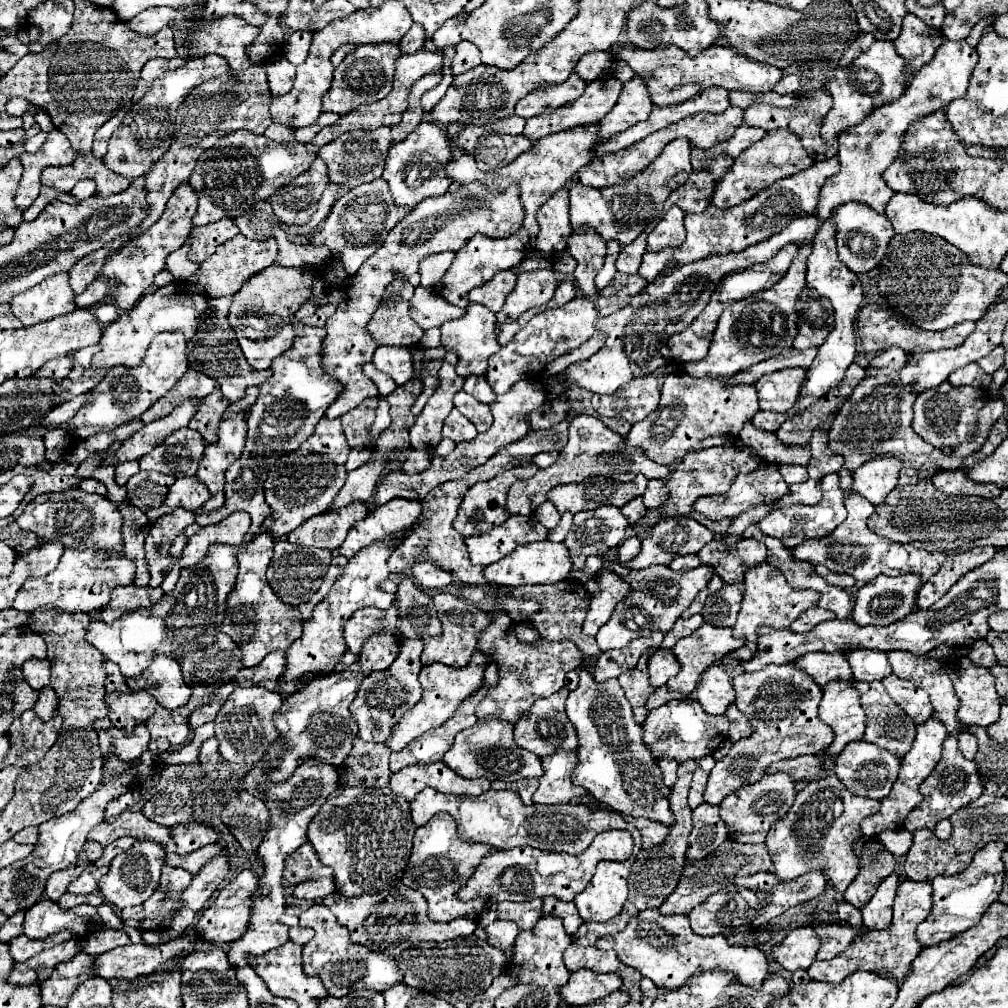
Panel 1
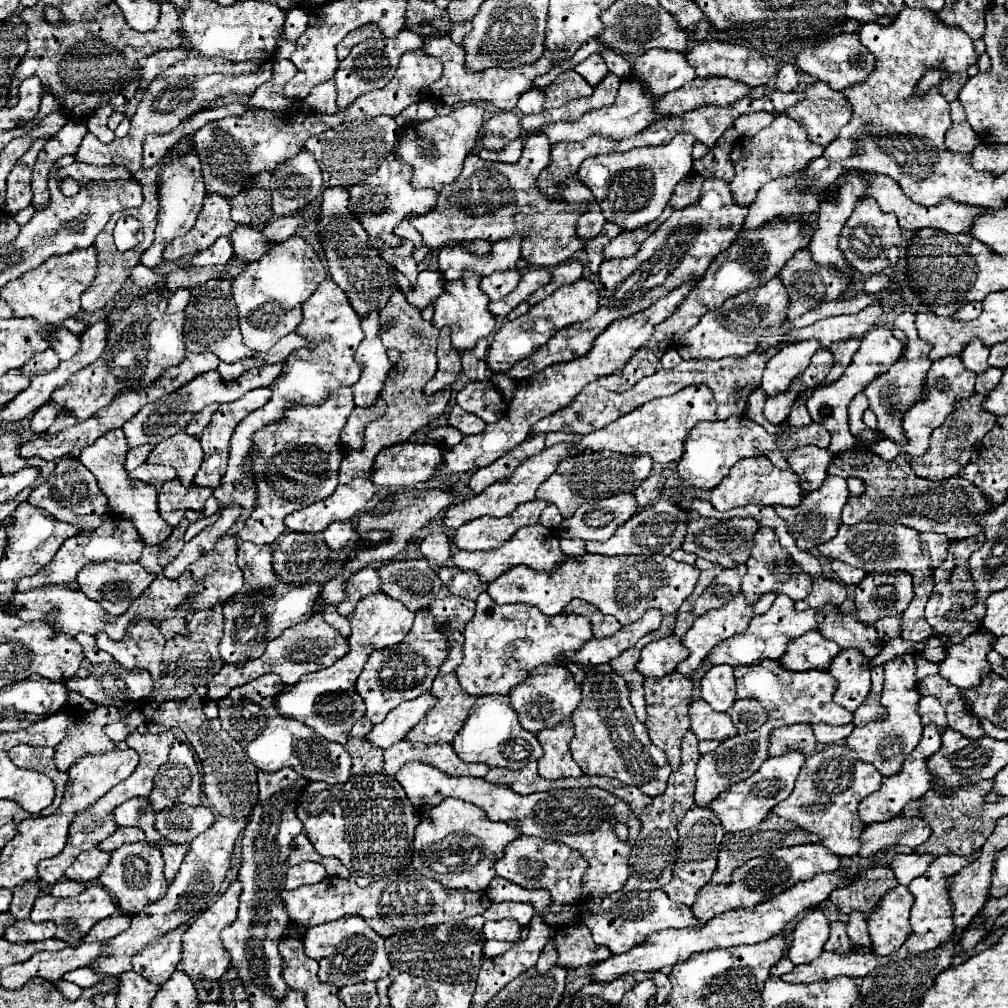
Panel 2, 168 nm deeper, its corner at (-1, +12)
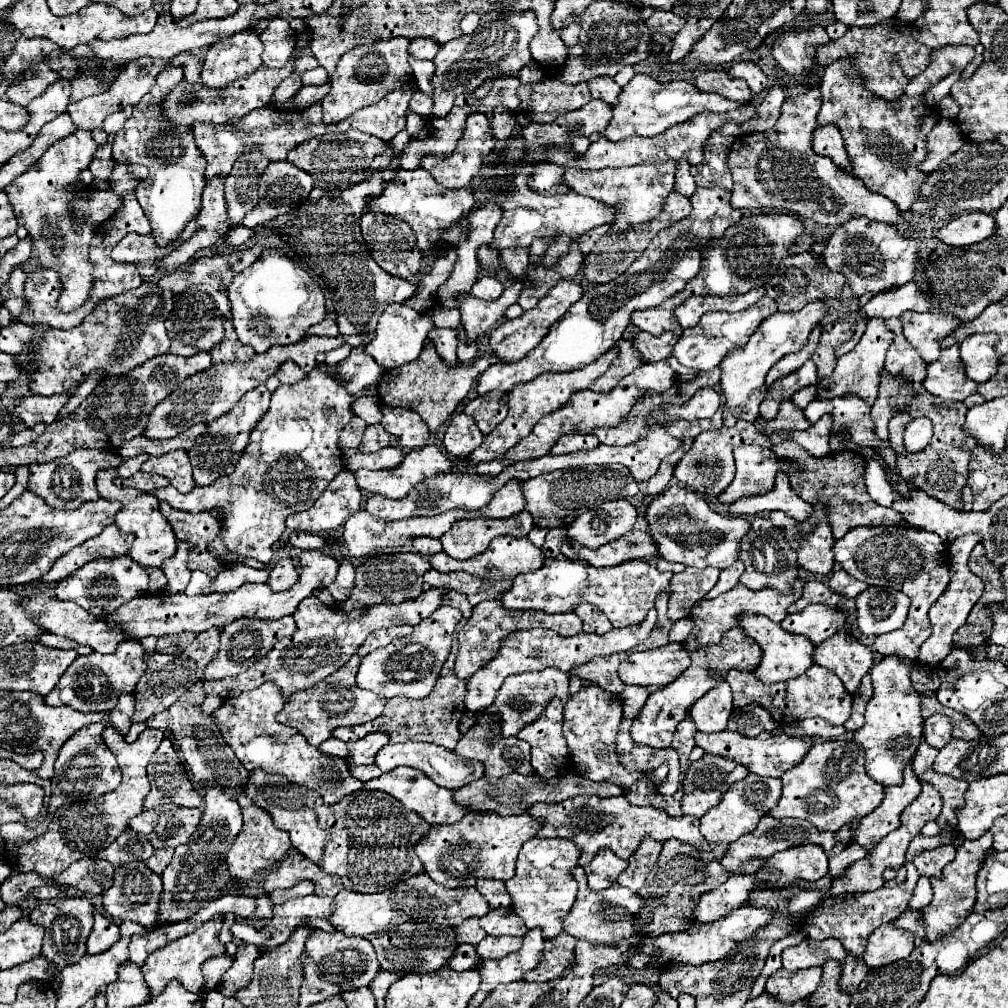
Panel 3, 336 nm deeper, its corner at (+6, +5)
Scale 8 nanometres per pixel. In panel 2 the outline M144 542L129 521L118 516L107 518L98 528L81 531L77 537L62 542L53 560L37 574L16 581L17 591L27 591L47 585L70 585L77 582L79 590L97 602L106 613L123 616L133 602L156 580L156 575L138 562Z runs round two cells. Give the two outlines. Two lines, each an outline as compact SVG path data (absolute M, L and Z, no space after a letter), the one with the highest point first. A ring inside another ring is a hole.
M112 516L102 522L98 528L81 531L77 537L62 542L62 546L55 553L52 562L44 566L37 574L16 581L16 589L17 591L27 591L47 585L70 585L76 582L77 573L86 565L105 561L138 562L143 548L144 542L135 526L125 519Z
M105 561L91 563L77 573L76 582L79 590L90 600L97 602L106 613L112 616L123 616L133 602L156 580L156 575L145 570L139 562Z

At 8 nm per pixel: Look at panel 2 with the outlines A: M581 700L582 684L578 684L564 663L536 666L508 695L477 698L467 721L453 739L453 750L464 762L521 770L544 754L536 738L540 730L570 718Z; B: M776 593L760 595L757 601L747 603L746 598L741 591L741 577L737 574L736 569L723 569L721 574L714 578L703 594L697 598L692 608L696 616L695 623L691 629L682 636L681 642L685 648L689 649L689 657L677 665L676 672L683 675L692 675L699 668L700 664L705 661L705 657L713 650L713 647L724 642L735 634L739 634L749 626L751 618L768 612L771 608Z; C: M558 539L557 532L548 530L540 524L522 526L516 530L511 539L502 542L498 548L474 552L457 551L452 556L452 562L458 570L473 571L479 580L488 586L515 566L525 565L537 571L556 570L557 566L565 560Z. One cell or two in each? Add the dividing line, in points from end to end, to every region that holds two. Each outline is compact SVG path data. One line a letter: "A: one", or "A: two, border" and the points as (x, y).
A: two, border (508, 695), (518, 722), (535, 735)
B: two, border (740, 591), (721, 607), (709, 609), (696, 617)
C: one

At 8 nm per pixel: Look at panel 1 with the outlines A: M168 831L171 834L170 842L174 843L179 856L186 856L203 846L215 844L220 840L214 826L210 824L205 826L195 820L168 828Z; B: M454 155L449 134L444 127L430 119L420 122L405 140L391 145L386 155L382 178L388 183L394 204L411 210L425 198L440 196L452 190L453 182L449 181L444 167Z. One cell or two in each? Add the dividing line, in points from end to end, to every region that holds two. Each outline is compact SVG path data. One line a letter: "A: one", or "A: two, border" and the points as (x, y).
A: one
B: one

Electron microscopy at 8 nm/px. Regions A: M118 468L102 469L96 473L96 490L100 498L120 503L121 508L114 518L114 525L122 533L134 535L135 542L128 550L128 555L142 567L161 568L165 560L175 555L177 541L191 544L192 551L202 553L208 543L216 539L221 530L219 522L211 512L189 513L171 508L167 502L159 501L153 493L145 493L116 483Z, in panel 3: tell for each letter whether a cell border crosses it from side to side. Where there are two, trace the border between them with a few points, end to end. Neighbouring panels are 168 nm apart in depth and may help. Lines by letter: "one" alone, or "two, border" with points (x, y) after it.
A: two, border (159, 501), (159, 512), (169, 524), (177, 540)

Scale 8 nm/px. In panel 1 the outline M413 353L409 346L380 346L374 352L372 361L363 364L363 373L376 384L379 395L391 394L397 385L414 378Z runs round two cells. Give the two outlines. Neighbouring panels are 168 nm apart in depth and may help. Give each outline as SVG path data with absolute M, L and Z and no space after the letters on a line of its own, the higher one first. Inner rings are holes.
M380 346L374 352L371 362L397 385L402 385L408 383L416 374L413 353L409 346Z
M371 361L363 364L363 373L376 384L376 387L378 387L379 390L379 395L391 394L397 386L392 378L384 374L384 372L380 372L380 370L374 367L374 364L372 364Z

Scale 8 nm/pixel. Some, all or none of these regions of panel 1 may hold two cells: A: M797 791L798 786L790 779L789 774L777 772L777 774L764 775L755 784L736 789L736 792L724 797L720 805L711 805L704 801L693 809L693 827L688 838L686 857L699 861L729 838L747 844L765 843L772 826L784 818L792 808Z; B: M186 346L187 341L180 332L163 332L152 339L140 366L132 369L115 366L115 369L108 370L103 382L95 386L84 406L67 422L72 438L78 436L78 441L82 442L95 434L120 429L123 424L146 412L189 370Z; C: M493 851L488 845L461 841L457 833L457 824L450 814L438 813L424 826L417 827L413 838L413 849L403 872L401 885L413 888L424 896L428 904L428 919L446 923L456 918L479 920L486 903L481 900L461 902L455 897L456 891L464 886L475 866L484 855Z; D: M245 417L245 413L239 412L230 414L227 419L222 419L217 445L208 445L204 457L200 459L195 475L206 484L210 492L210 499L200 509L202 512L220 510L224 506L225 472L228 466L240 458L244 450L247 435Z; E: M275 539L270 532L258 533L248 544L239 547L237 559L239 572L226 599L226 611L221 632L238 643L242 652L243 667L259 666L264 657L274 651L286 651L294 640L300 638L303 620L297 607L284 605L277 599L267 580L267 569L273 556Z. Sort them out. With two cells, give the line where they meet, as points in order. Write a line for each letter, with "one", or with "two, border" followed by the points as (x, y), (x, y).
A: two, border (719, 805), (719, 816), (724, 822), (730, 837)
B: one
C: one
D: one
E: one

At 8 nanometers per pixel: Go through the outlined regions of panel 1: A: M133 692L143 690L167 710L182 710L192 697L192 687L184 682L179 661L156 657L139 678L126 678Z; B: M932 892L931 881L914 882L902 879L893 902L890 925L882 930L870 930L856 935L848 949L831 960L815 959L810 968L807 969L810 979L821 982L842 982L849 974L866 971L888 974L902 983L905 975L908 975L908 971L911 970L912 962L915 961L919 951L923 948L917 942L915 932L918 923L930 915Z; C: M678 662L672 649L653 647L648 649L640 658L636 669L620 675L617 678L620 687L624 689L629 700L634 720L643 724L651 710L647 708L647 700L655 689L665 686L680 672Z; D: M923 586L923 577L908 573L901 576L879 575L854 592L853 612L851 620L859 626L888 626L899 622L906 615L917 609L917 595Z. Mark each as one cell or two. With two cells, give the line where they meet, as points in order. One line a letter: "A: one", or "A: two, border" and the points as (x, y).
A: one
B: one
C: two, border (658, 647), (646, 659), (649, 683), (655, 688)
D: one

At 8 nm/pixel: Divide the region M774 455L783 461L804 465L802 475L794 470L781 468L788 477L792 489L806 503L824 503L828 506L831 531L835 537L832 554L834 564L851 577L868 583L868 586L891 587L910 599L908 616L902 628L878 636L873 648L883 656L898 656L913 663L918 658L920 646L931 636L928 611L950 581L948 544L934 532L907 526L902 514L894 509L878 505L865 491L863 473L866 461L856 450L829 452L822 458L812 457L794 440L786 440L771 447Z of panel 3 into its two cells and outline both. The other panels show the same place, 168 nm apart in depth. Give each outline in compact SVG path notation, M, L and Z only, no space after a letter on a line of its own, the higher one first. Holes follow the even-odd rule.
M786 440L776 446L771 447L774 455L780 457L783 461L795 462L798 464L798 467L802 468L804 465L804 473L802 475L794 475L796 472L794 470L789 470L789 468L781 468L788 477L792 489L797 493L798 496L806 501L806 503L815 504L816 502L824 503L828 506L828 514L831 531L835 539L840 539L848 533L849 529L859 526L868 526L868 527L881 527L881 526L907 526L906 522L903 520L902 514L894 509L889 509L878 505L876 501L873 501L870 498L870 494L865 491L865 480L863 480L863 473L866 470L866 461L862 455L860 455L856 450L851 451L846 449L843 451L829 452L828 455L825 455L822 458L812 457L807 451L799 446L794 440Z
M859 526L849 529L844 537L835 539L831 553L834 556L835 566L846 570L851 577L868 583L868 586L891 587L909 597L911 602L910 611L902 628L883 636L878 636L874 641L873 648L883 656L894 655L903 657L910 663L915 662L918 658L920 646L931 636L928 611L949 585L951 574L948 544L944 543L937 533L924 531L912 526Z

